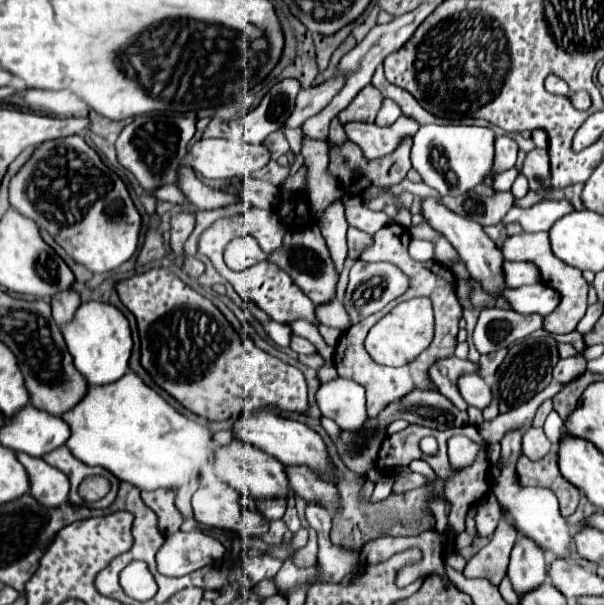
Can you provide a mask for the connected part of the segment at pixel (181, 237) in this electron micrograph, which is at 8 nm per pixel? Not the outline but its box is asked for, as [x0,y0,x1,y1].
[171,213,195,255]

